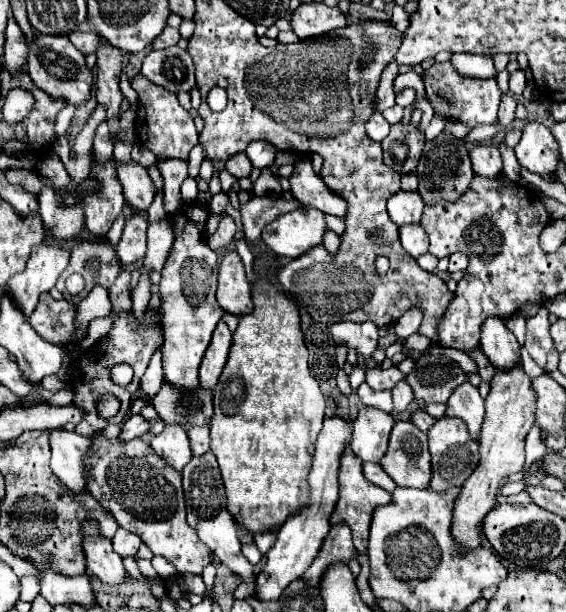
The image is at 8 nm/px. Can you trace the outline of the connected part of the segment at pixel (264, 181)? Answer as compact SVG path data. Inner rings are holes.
M267 166L261 170L261 175L254 183L253 194L261 197L266 196L270 191L281 193L282 189L279 182L276 182L276 179L273 177L270 167Z

